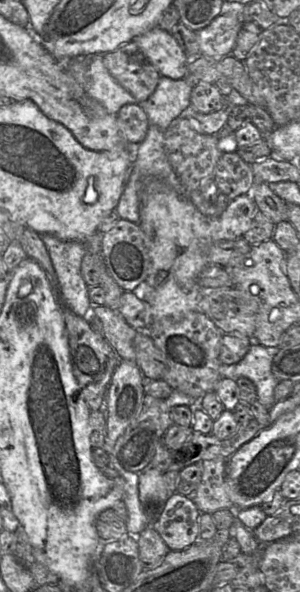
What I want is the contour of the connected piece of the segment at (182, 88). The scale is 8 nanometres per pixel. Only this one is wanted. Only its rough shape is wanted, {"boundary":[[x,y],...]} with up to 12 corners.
{"boundary":[[161,76],[141,104],[149,124],[165,130],[191,105],[193,87]]}

